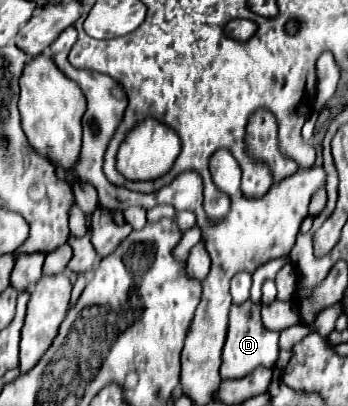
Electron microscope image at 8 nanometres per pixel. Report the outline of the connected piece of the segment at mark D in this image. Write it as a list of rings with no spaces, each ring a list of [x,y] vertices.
[[[245,301],[243,305],[233,305],[229,313],[229,329],[227,341],[223,347],[223,363],[221,363],[221,379],[239,379],[251,373],[255,367],[273,367],[279,353],[279,333],[269,331],[261,323],[261,305],[253,301]]]

